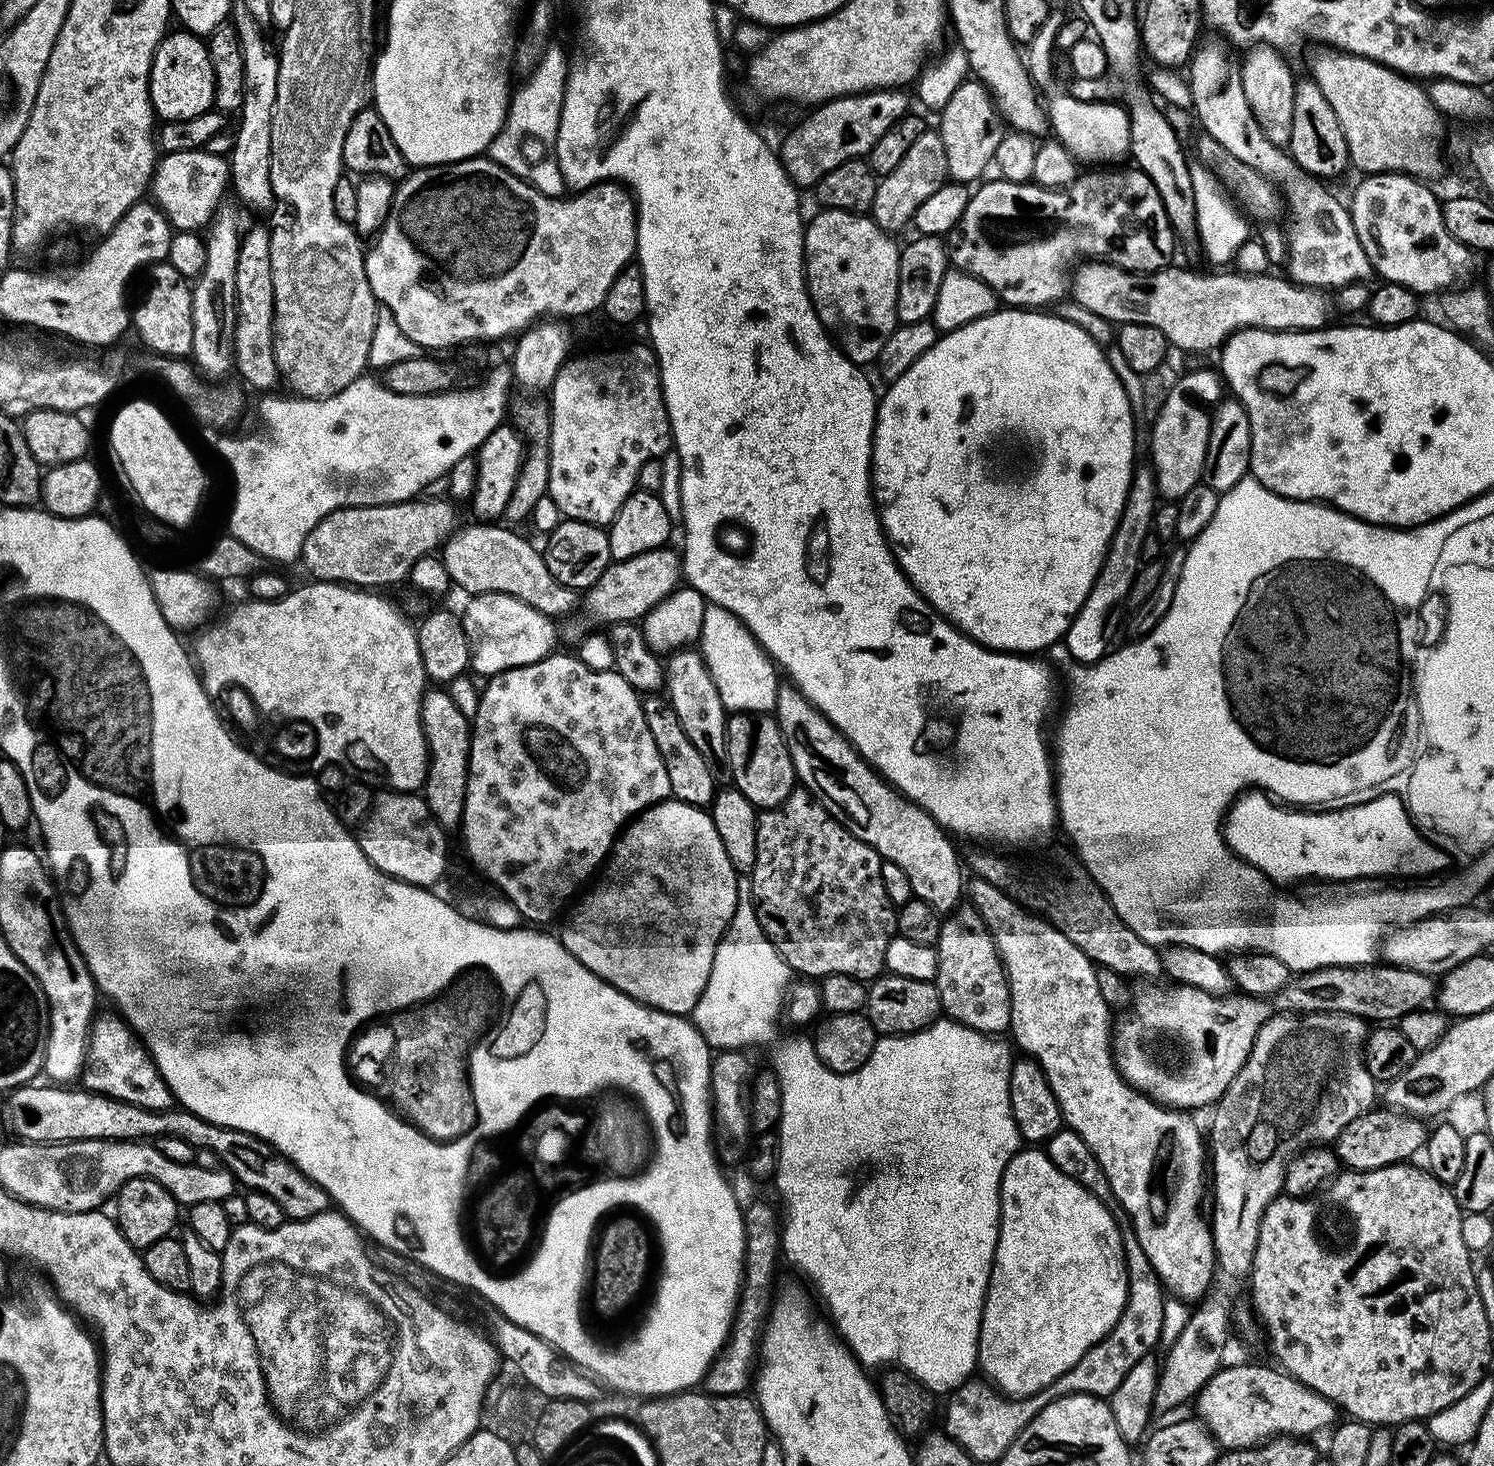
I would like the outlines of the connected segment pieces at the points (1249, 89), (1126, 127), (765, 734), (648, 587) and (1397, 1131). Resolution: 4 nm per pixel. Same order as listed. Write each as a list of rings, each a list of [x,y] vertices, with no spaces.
[[[1256,46],[1245,56],[1248,57],[1245,58],[1241,68],[1239,65],[1238,75],[1242,82],[1242,90],[1246,94],[1246,102],[1250,102],[1250,110],[1254,118],[1258,118],[1258,126],[1262,126],[1262,134],[1266,134],[1270,142],[1288,146],[1293,129],[1297,77],[1292,77],[1292,72],[1284,61],[1287,59],[1275,48]]]
[[[1063,89],[1052,91],[1045,101],[1051,133],[1075,161],[1086,166],[1102,166],[1129,153],[1130,118],[1126,108],[1119,103],[1080,101]]]
[[[733,713],[727,722],[727,758],[728,770],[732,772],[733,785],[758,810],[777,808],[784,804],[789,794],[797,787],[796,771],[793,759],[790,758],[789,748],[785,744],[780,725],[773,715],[767,713]]]
[[[670,546],[644,551],[626,560],[613,561],[596,585],[585,591],[582,604],[587,612],[605,624],[633,623],[643,619],[653,607],[675,592],[683,577],[681,555]]]
[[[1369,1110],[1364,1112],[1350,1126],[1346,1126],[1336,1135],[1334,1151],[1337,1161],[1345,1169],[1353,1172],[1365,1172],[1366,1170],[1378,1170],[1391,1164],[1403,1164],[1411,1161],[1412,1155],[1419,1153],[1424,1147],[1424,1141],[1428,1138],[1429,1129],[1424,1128],[1425,1121],[1420,1118],[1405,1116],[1403,1112],[1383,1110],[1376,1112]]]

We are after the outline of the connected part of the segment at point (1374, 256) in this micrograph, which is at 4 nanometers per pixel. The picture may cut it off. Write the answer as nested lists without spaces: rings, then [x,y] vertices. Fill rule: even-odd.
[[[1402,172],[1368,174],[1361,180],[1364,181],[1352,192],[1350,211],[1358,242],[1362,242],[1362,250],[1366,250],[1366,258],[1370,258],[1373,273],[1377,277],[1380,275],[1381,281],[1406,286],[1417,294],[1440,294],[1445,290],[1467,285],[1471,281],[1468,279],[1476,272],[1477,253],[1458,242],[1458,238],[1454,238],[1450,230],[1446,230],[1441,197],[1436,197],[1425,181],[1406,176]]]

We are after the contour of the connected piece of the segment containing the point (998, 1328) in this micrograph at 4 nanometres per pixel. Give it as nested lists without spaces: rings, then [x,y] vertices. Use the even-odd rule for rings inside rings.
[[[1036,1146],[1021,1147],[1020,1151],[1015,1152],[1010,1158],[1010,1162],[1006,1162],[1006,1170],[1002,1174],[1000,1233],[996,1243],[996,1253],[992,1259],[988,1292],[984,1296],[976,1362],[979,1371],[981,1373],[984,1371],[983,1379],[991,1384],[997,1392],[1009,1398],[1033,1396],[1046,1386],[1050,1386],[1062,1374],[1066,1374],[1066,1370],[1073,1368],[1103,1336],[1107,1336],[1108,1331],[1115,1326],[1118,1318],[1124,1313],[1124,1307],[1128,1301],[1128,1267],[1124,1265],[1125,1237],[1120,1236],[1120,1228],[1116,1225],[1111,1210],[1090,1189],[1083,1188],[1076,1179],[1075,1175],[1058,1170],[1058,1166],[1054,1166],[1054,1162],[1048,1157],[1047,1151]]]

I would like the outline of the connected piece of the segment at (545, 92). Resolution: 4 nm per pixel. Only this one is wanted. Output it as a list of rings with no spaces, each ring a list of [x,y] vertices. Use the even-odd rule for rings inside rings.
[[[537,63],[531,69],[529,76],[532,77],[518,92],[511,93],[508,119],[488,148],[487,155],[508,172],[523,176],[542,194],[560,198],[565,195],[566,185],[557,162],[555,144],[561,120],[561,108],[564,105],[564,86],[568,82],[569,65],[544,63]]]

